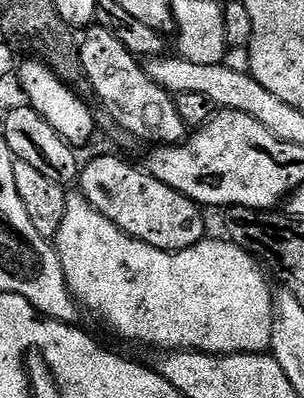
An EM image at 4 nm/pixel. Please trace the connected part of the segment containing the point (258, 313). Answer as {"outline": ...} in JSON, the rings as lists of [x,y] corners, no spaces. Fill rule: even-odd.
{"outline":[[[72,192],[54,245],[68,291],[87,313],[89,310],[97,314],[118,337],[128,342],[141,342],[144,346],[157,346],[160,352],[198,350],[202,354],[263,354],[272,345],[274,290],[268,287],[269,279],[257,259],[240,246],[220,238],[205,237],[203,242],[185,250],[159,250],[131,238],[102,216],[83,194]]]}

